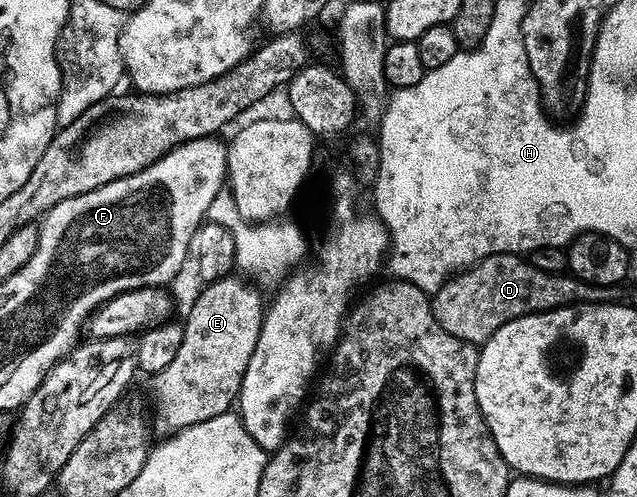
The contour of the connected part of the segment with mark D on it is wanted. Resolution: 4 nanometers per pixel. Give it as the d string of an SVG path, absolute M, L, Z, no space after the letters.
M497 253L469 266L446 280L433 294L434 314L456 339L481 347L504 323L529 313L543 313L561 305L600 305L611 300L609 288L582 281L569 272L549 273L534 267L516 253Z

